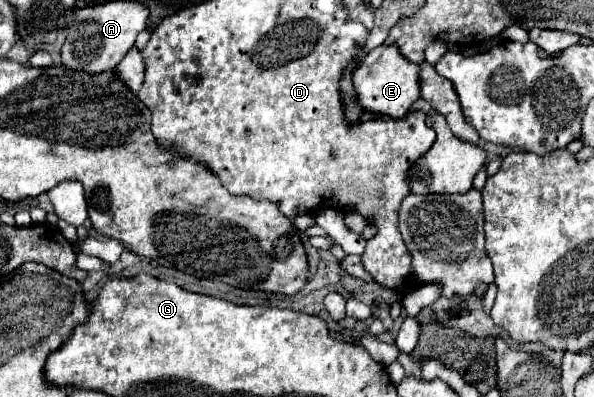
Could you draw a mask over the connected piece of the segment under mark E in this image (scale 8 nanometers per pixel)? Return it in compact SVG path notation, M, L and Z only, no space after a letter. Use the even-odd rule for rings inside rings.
M396 46L374 48L354 70L354 78L352 78L362 110L374 112L380 116L390 116L390 118L404 118L410 106L420 98L418 70L420 68L416 64L408 62L406 58L400 58L400 52L396 50Z

